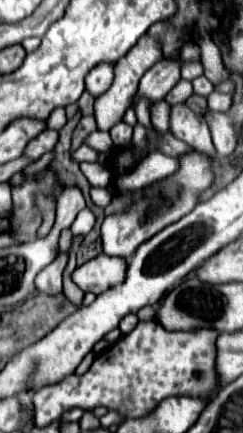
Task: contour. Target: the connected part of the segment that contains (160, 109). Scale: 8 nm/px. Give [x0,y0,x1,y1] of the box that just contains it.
[151,101,171,133]

